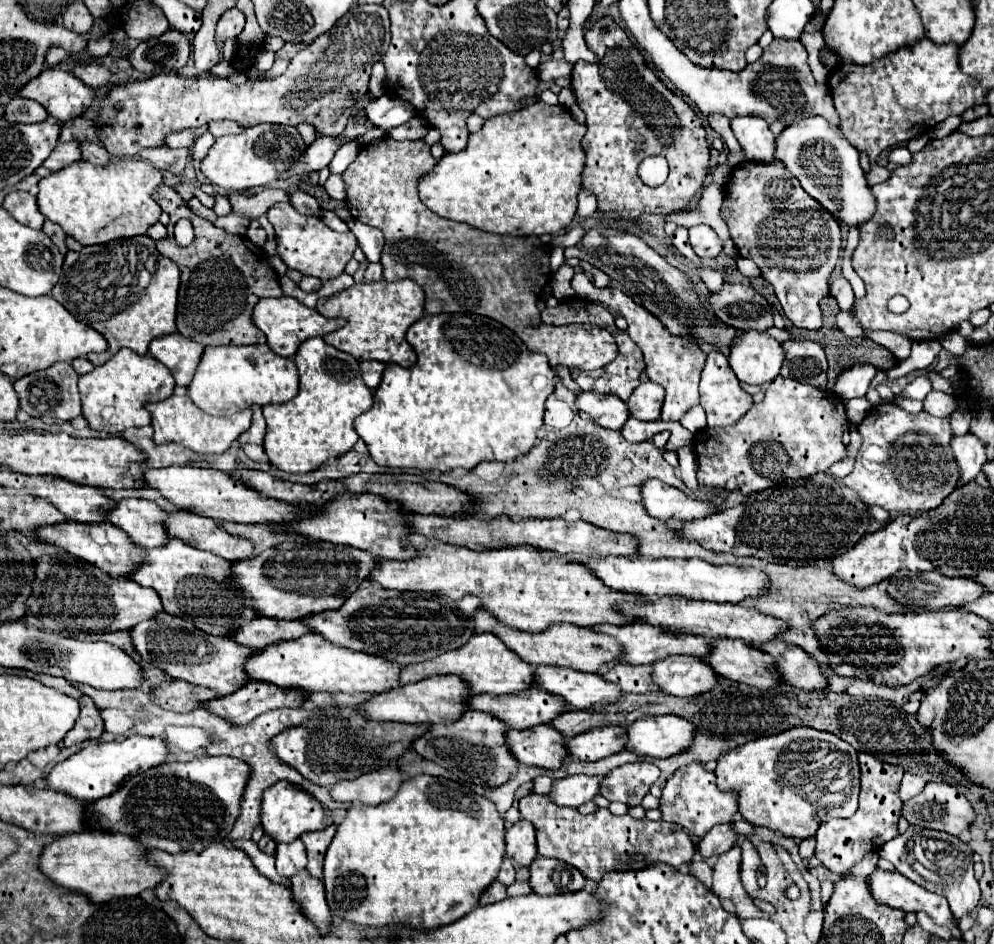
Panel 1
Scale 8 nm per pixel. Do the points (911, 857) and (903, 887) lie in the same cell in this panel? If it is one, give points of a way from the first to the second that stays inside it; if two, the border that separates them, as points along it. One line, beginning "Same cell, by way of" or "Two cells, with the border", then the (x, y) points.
Two cells, with the border (896, 871), (915, 882), (915, 884), (935, 894), (943, 895), (945, 898)

